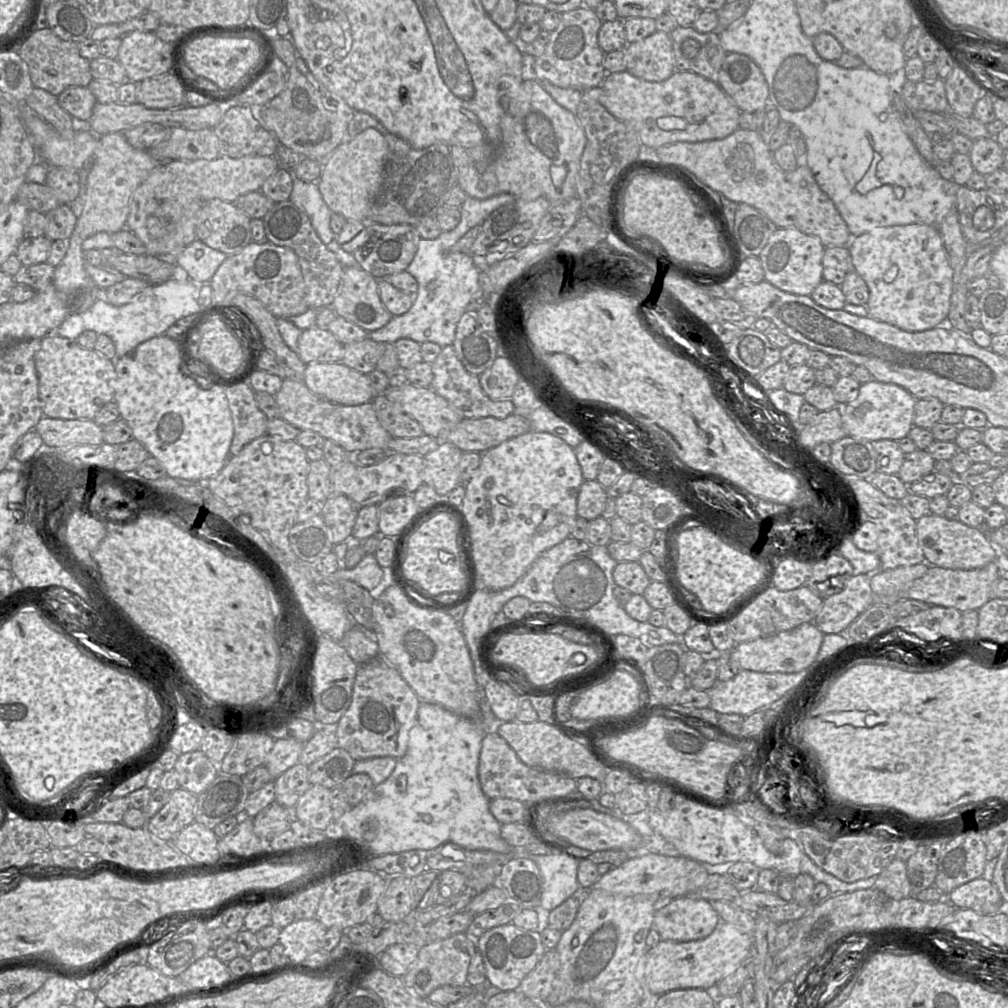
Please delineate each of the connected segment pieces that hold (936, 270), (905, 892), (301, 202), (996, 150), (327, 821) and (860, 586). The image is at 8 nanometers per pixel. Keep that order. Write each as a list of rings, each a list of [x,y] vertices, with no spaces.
[[[914,223],[878,227],[853,237],[847,246],[853,269],[869,290],[866,306],[870,317],[909,332],[946,325],[953,291],[953,270],[937,226]]]
[[[895,858],[878,876],[874,888],[894,901],[911,896],[906,862]]]
[[[294,177],[289,200],[308,215],[313,228],[325,245],[335,239],[337,235],[330,227],[332,211],[324,202],[317,182],[305,182]]]
[[[995,137],[973,140],[969,157],[974,170],[983,175],[989,175],[1002,167],[1004,150]]]
[[[311,785],[292,809],[293,817],[304,825],[326,830],[333,821],[330,790],[322,785]]]
[[[854,574],[840,592],[823,600],[813,621],[823,634],[845,634],[850,624],[875,601],[869,577]]]

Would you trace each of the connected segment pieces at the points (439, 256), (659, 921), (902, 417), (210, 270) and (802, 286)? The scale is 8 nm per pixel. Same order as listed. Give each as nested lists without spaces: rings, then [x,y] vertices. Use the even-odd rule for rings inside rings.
[[[501,193],[487,199],[467,197],[460,207],[461,220],[451,231],[442,232],[435,239],[421,238],[415,256],[406,271],[418,282],[418,291],[414,295],[412,307],[404,314],[392,316],[382,328],[369,332],[369,337],[380,343],[395,343],[407,338],[422,344],[434,342],[445,347],[453,345],[458,322],[466,312],[467,305],[481,297],[479,284],[480,271],[468,253],[450,252],[450,248],[471,228],[482,225],[487,217],[502,205],[517,199],[509,193]],[[445,250],[448,254],[445,254]]]
[[[681,897],[655,911],[653,927],[660,934],[661,941],[688,942],[706,938],[720,921],[711,901]]]
[[[876,380],[861,384],[855,399],[841,407],[841,416],[846,433],[854,439],[870,442],[895,440],[907,437],[914,426],[914,411],[917,399],[904,388]]]
[[[196,238],[190,245],[177,252],[170,259],[176,265],[184,268],[192,281],[209,282],[227,256]]]
[[[792,227],[777,228],[758,256],[764,272],[764,280],[782,291],[810,296],[813,290],[823,281],[822,259],[824,249],[824,245],[817,237],[805,234]]]

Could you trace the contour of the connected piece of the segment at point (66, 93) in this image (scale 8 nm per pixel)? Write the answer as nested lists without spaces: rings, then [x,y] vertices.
[[[69,86],[58,96],[60,106],[78,122],[87,122],[97,100],[88,87]]]

